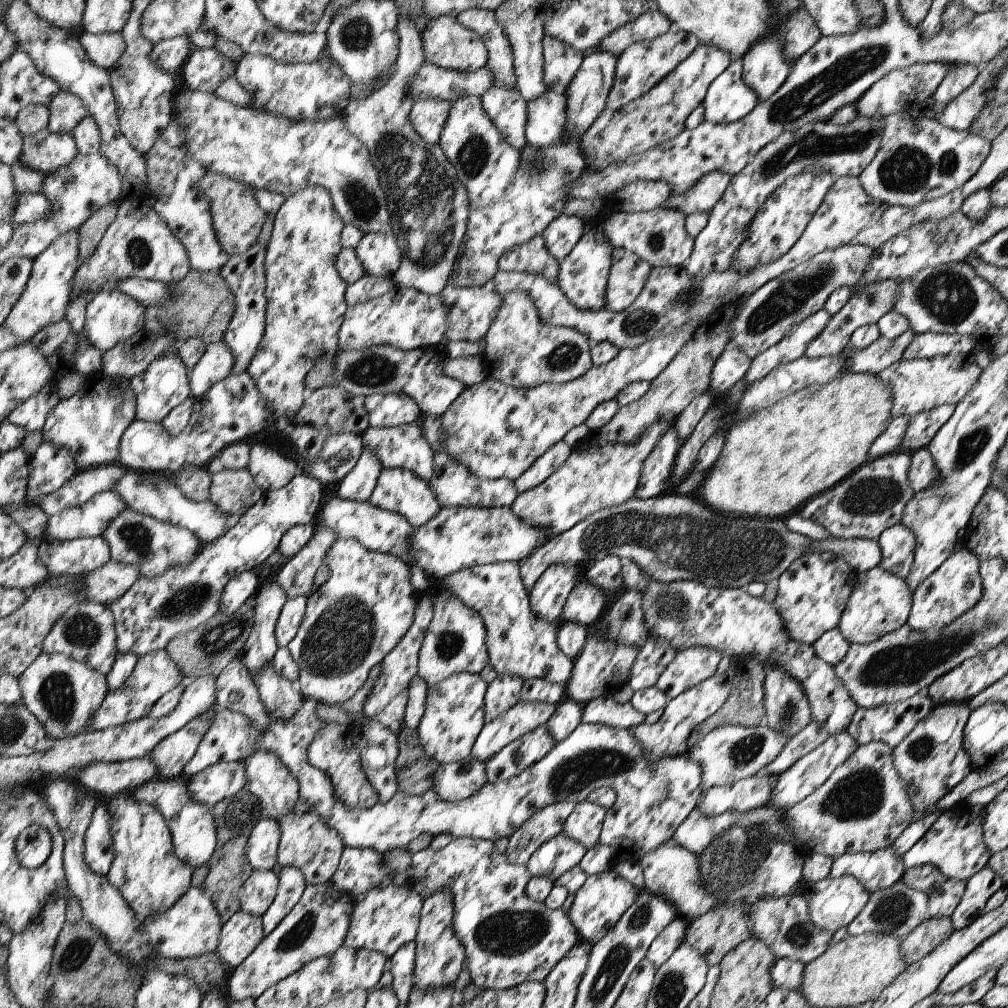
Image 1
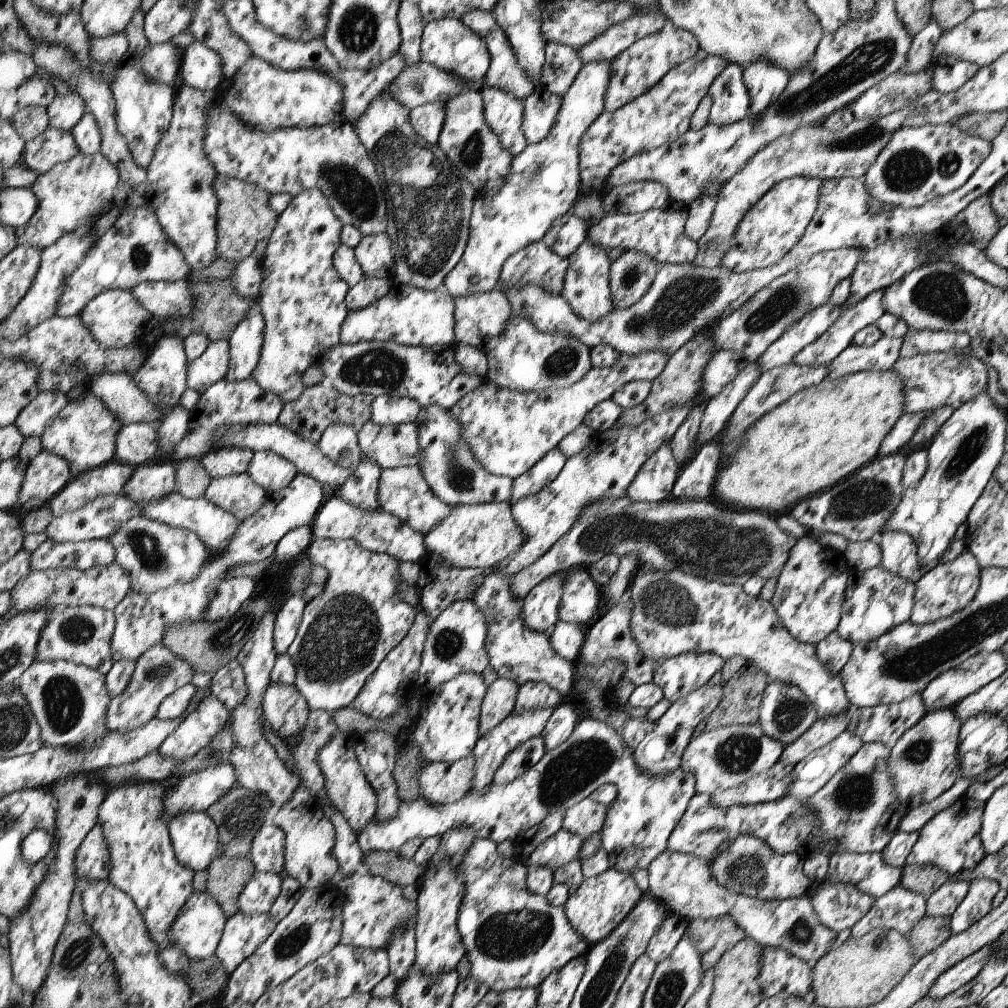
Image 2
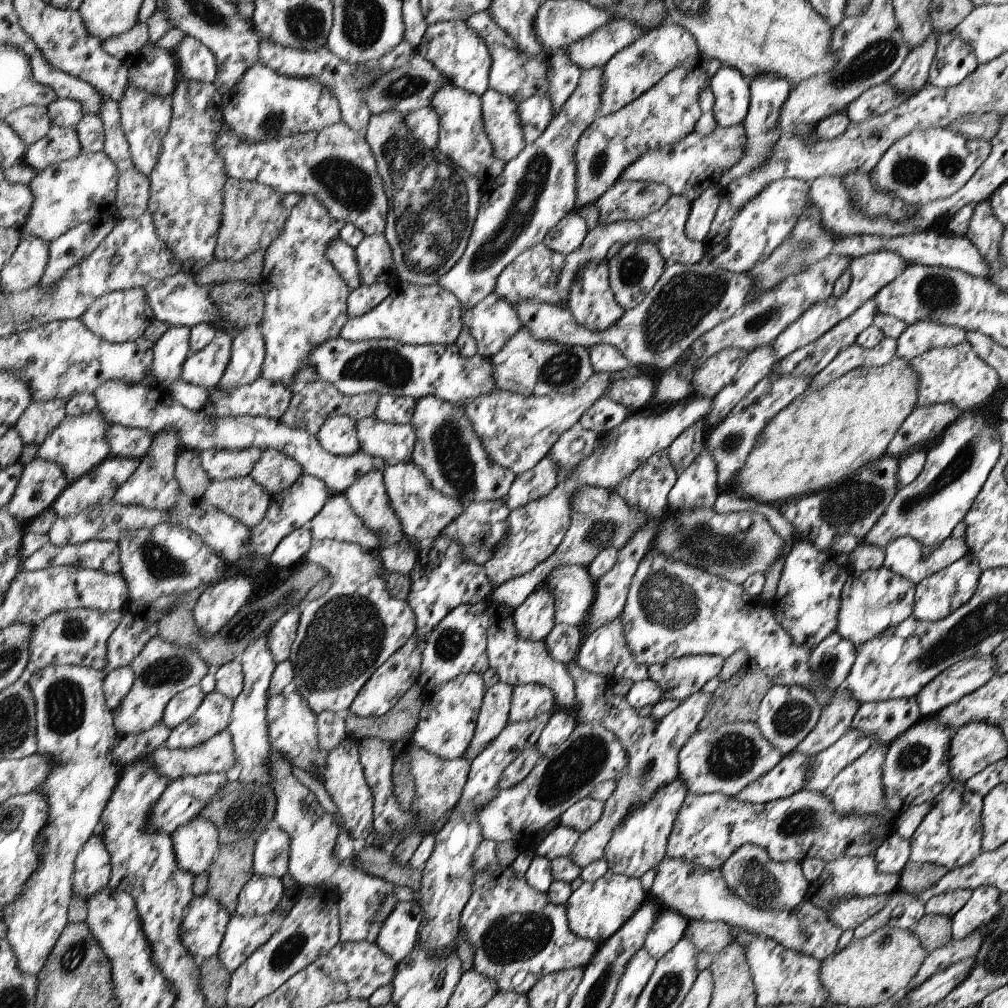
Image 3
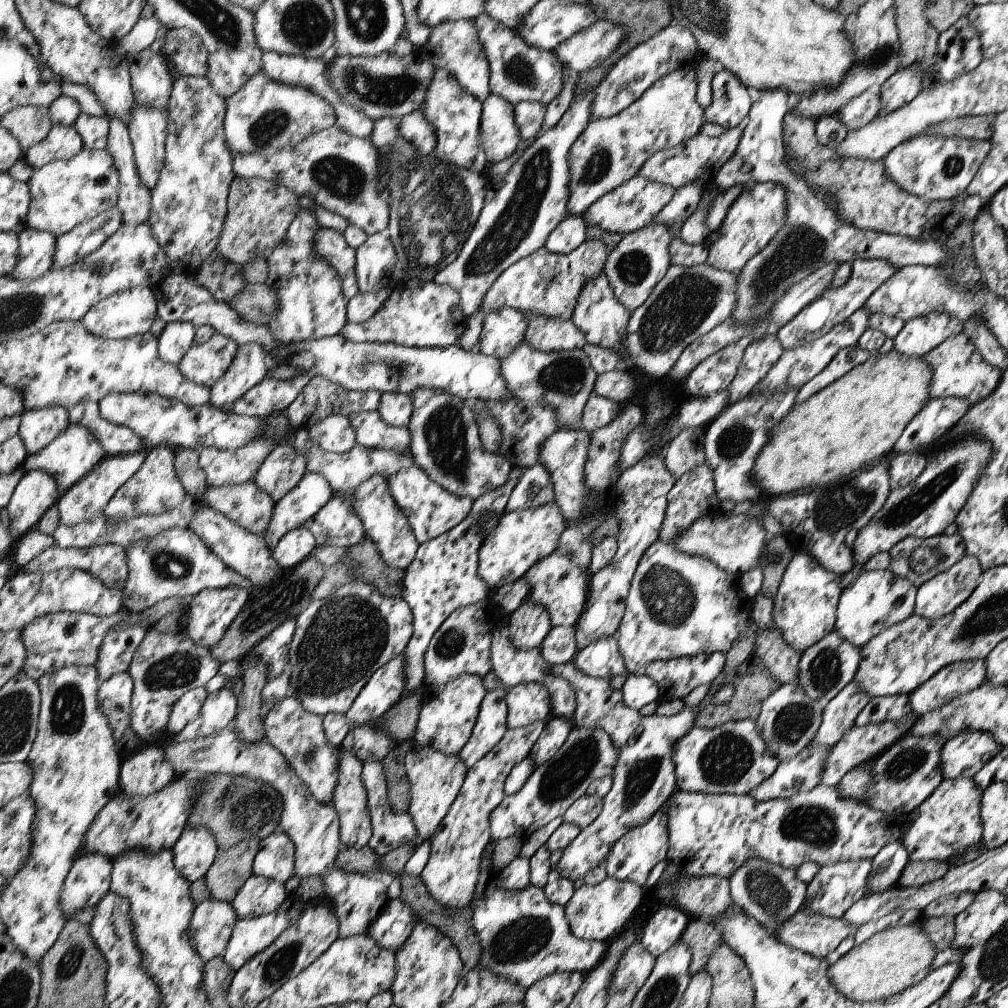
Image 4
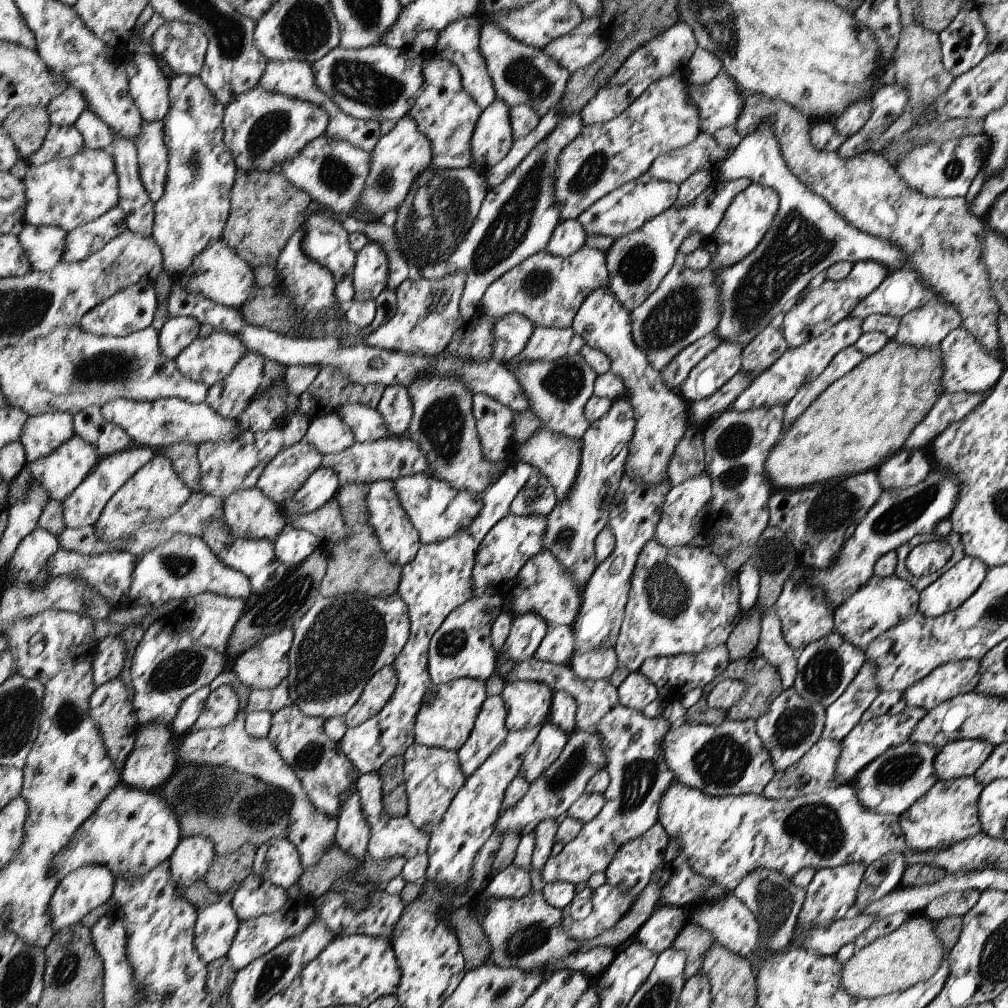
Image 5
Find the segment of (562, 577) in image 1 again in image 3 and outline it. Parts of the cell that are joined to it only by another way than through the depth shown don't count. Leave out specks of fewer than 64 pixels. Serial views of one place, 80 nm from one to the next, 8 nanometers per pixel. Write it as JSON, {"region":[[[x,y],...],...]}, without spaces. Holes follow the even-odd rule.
{"region":[[[544,585],[528,596],[512,612],[517,636],[524,640],[543,641],[555,628],[555,598]]]}

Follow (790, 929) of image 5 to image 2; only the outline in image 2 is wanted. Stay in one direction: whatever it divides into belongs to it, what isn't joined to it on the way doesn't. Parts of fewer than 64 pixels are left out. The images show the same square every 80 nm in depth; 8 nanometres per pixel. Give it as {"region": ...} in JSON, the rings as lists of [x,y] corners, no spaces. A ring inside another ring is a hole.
{"region":[[[739,835],[738,839],[710,863],[713,877],[728,890],[761,901],[783,901],[808,895],[813,882],[804,874],[804,857],[796,853],[779,855],[762,839]]]}

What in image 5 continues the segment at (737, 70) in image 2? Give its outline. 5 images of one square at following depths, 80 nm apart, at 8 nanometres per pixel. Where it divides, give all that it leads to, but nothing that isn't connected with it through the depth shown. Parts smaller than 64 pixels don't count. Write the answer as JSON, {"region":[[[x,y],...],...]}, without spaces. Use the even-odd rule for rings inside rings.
{"region":[[[724,71],[705,85],[688,85],[687,94],[698,107],[702,132],[733,131],[735,122],[746,108],[746,95]]]}

